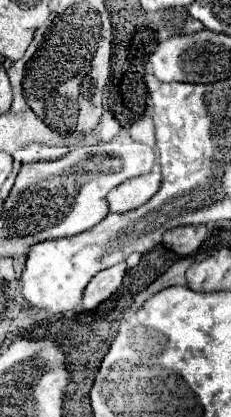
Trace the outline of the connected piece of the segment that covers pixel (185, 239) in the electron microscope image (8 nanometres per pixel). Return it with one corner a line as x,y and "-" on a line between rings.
184,225
166,231
162,237
162,244
182,257
192,255
202,241
208,237
206,225

